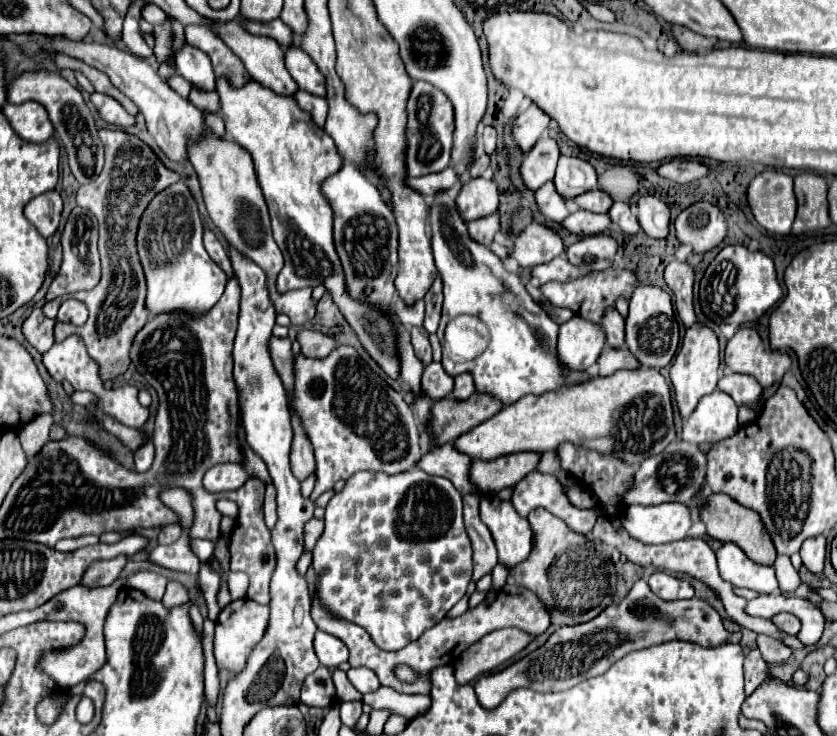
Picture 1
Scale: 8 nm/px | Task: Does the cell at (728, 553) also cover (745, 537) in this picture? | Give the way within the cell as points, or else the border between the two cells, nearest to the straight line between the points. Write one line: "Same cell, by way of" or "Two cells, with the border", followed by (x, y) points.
Two cells, with the border (723, 543), (731, 543), (740, 546), (745, 551), (745, 554), (747, 554), (747, 556), (757, 564), (767, 566), (774, 565)

